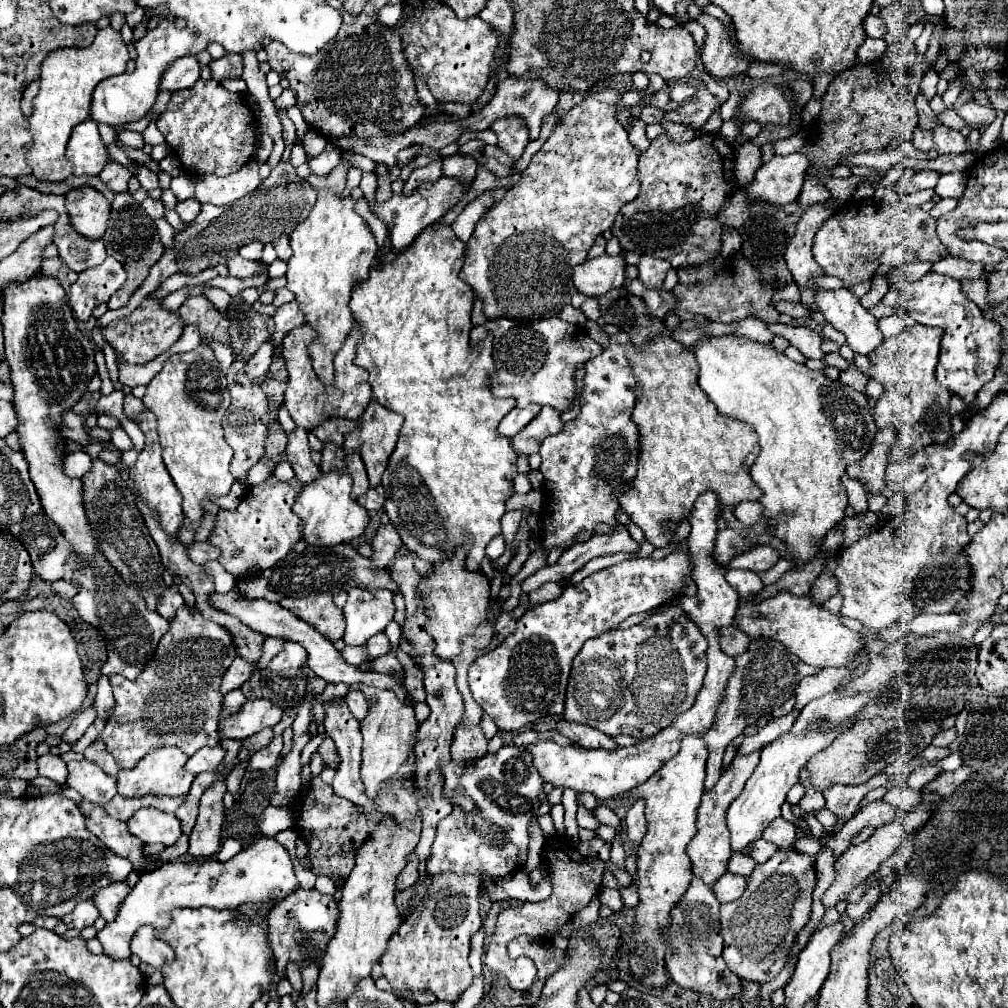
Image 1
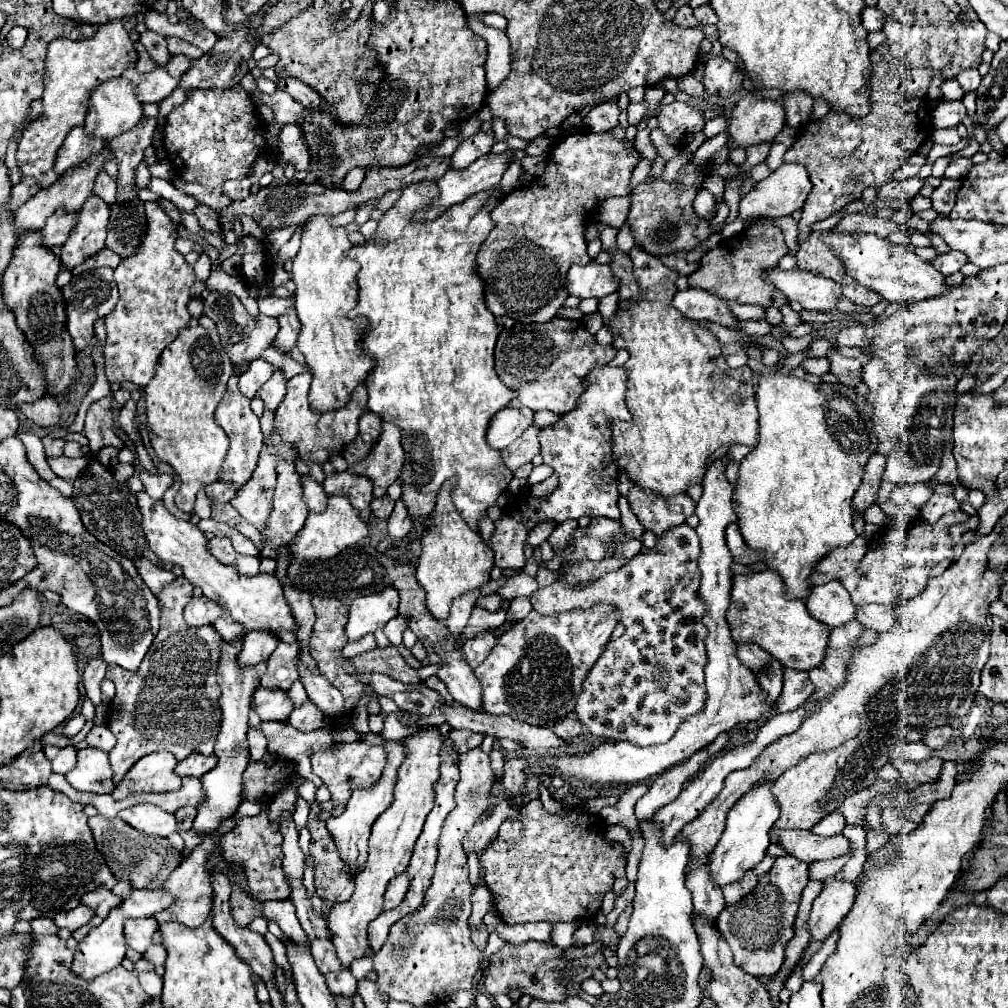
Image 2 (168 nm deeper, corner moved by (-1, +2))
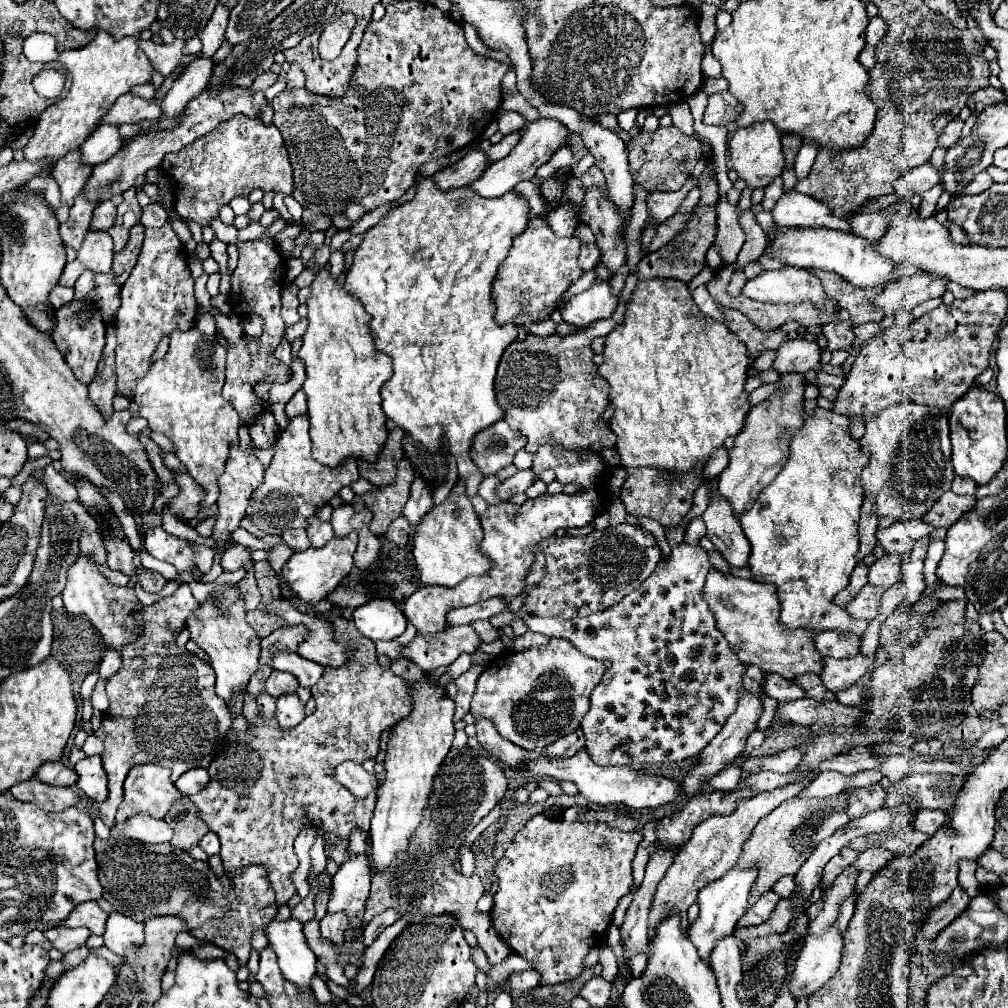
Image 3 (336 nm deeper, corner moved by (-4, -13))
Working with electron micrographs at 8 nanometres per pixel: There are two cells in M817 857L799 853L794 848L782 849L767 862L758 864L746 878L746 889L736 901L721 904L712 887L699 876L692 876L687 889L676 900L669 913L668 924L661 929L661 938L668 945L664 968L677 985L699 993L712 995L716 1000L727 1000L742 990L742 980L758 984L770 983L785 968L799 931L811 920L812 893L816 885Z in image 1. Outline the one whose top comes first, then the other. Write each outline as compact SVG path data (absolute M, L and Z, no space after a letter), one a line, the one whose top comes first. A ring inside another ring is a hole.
M794 848L782 849L767 862L758 864L746 878L746 889L736 901L721 904L720 925L724 937L722 957L734 975L748 982L770 983L785 968L799 931L811 920L812 893L816 885L817 857L799 853Z
M692 876L687 889L676 900L669 913L668 924L661 929L661 938L668 945L664 968L677 985L699 993L712 995L716 1000L727 1000L742 990L742 979L729 970L722 957L724 937L720 925L721 903L699 876Z

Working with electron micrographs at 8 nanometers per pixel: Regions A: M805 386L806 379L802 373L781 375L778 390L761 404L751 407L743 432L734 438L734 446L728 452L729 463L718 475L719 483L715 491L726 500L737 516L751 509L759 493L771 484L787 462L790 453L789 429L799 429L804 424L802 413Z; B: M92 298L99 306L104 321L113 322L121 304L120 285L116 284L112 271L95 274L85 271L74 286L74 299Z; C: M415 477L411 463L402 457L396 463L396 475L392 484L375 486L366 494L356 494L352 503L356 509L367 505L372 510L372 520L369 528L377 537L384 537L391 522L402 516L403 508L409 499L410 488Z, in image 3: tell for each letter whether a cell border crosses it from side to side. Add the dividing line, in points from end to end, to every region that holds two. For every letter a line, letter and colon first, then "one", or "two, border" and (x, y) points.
A: one
B: one
C: one

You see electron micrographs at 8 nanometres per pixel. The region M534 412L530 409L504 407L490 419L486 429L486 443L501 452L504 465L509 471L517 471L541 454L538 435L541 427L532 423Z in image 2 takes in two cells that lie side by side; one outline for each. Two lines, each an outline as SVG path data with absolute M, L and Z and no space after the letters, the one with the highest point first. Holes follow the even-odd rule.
M504 407L504 409L500 409L490 419L490 424L486 429L486 443L492 449L502 452L532 426L533 415L534 412L527 408Z
M532 424L520 437L516 438L516 441L501 452L502 461L509 471L517 471L522 465L531 463L535 455L541 454L538 439L540 430L541 427Z

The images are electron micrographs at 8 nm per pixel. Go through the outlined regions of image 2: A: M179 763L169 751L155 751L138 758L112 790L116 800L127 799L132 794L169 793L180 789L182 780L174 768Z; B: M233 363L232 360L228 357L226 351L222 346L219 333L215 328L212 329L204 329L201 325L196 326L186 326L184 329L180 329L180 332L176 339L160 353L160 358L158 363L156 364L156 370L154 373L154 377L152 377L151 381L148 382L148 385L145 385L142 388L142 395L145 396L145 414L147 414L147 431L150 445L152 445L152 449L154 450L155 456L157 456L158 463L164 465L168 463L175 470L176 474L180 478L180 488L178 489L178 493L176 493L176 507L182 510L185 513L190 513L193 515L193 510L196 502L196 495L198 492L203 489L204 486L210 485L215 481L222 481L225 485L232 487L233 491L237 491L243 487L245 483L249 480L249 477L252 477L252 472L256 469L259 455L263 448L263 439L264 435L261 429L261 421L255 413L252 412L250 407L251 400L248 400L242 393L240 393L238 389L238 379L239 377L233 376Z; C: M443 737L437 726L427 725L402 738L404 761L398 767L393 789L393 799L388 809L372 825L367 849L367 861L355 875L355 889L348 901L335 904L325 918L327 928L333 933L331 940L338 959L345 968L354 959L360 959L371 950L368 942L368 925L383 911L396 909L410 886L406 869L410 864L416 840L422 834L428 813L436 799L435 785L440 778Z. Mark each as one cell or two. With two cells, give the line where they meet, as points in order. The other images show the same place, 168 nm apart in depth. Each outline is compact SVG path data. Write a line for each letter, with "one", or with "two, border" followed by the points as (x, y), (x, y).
A: one
B: two, border (232, 376), (213, 411), (215, 422), (228, 438), (228, 448), (216, 474), (217, 479)
C: two, border (405, 872), (394, 876), (387, 883), (381, 906), (383, 910)

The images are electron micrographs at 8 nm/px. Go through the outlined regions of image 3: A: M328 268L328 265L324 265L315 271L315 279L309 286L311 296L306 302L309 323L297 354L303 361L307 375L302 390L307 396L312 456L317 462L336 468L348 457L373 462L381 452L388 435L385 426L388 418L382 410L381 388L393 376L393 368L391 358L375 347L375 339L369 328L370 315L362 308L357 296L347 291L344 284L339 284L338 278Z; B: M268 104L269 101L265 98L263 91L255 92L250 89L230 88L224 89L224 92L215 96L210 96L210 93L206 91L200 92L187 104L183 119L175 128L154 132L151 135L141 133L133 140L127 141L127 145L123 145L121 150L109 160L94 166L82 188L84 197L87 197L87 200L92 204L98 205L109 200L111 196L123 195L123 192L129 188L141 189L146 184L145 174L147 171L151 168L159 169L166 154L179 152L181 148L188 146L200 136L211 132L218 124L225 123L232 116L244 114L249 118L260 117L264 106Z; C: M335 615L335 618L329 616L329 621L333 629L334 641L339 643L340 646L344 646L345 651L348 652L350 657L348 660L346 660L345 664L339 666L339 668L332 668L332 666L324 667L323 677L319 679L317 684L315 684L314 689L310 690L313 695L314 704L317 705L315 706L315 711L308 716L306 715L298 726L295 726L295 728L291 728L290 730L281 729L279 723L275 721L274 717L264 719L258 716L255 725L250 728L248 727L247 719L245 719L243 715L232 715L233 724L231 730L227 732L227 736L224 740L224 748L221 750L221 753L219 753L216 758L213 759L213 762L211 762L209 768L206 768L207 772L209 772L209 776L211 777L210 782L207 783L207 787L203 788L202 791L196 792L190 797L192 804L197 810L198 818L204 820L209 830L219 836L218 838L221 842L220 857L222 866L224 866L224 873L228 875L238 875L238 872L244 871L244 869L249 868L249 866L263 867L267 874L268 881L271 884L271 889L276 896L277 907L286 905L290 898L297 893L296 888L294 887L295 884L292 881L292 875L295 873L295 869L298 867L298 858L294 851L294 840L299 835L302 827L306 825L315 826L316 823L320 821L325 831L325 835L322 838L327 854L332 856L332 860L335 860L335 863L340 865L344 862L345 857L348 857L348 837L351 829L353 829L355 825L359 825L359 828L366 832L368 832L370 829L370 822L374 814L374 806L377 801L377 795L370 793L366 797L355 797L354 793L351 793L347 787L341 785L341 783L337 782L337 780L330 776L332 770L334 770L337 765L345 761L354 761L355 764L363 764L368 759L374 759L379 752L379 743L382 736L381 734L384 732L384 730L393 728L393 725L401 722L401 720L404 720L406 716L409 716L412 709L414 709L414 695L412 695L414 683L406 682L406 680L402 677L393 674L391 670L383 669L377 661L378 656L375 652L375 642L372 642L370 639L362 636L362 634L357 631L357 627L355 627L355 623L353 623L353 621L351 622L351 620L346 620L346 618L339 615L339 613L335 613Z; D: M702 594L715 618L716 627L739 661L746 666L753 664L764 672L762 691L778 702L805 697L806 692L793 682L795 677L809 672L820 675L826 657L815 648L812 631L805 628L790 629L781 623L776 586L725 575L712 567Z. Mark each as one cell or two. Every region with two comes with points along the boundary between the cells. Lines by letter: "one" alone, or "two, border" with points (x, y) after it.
A: one
B: one
C: one
D: two, border (764, 673), (775, 672), (793, 680)

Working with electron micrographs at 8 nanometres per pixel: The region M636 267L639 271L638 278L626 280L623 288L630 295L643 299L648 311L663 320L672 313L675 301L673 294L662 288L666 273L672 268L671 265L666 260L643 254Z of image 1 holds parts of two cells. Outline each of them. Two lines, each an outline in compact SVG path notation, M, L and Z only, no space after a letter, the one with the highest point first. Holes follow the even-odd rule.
M647 254L640 257L636 267L639 271L638 279L651 289L661 289L666 273L672 268L666 260Z
M635 278L632 281L626 280L623 288L630 295L636 295L643 299L648 311L650 311L658 319L664 319L669 313L672 313L675 299L673 294L667 290L651 289L646 287L641 279Z

